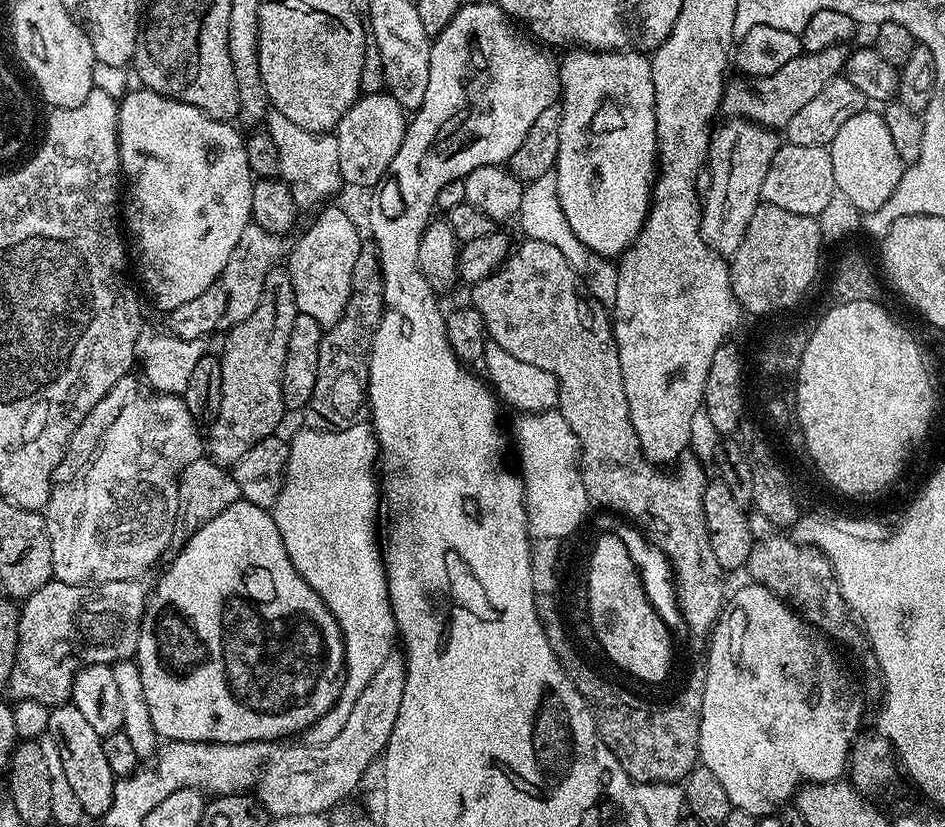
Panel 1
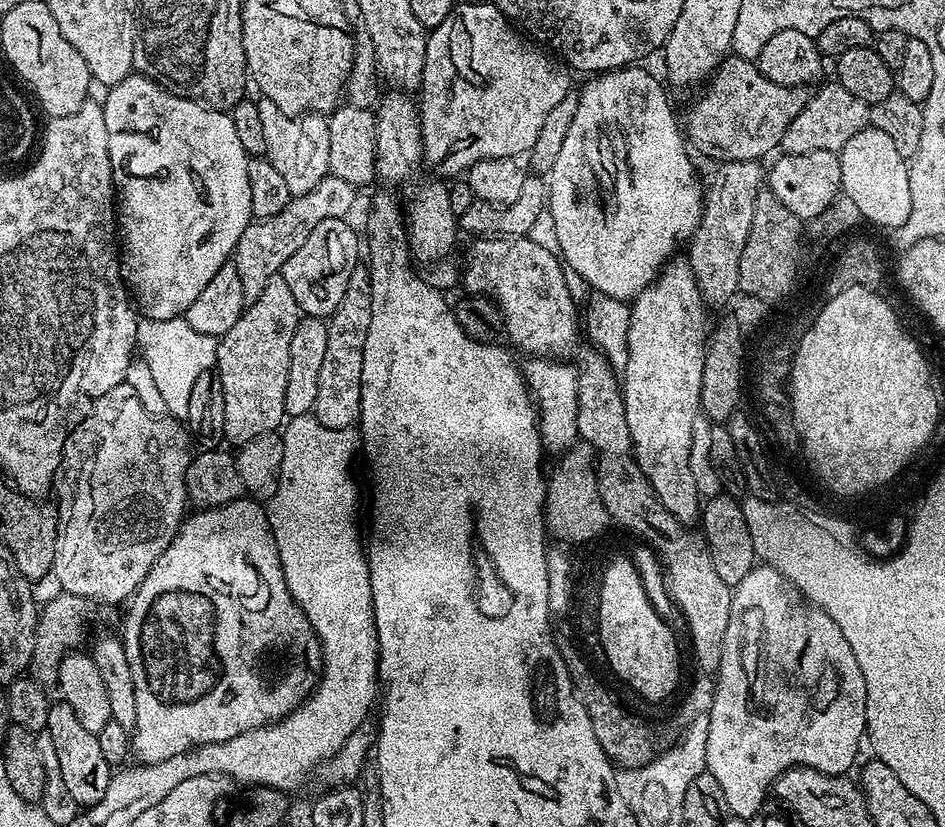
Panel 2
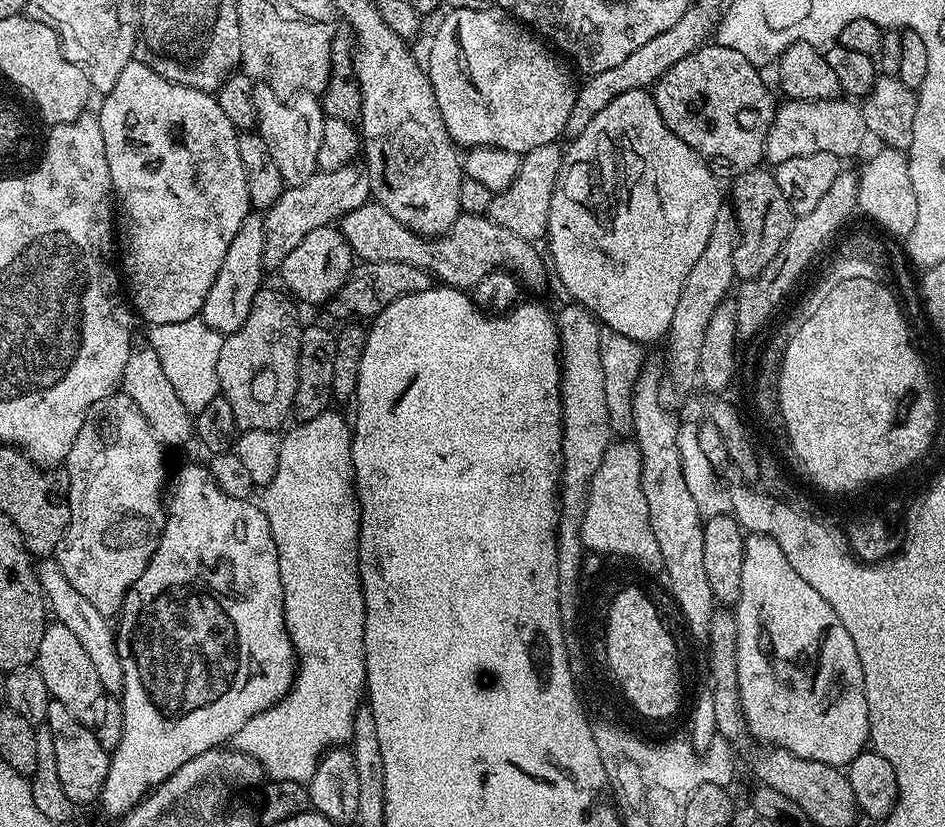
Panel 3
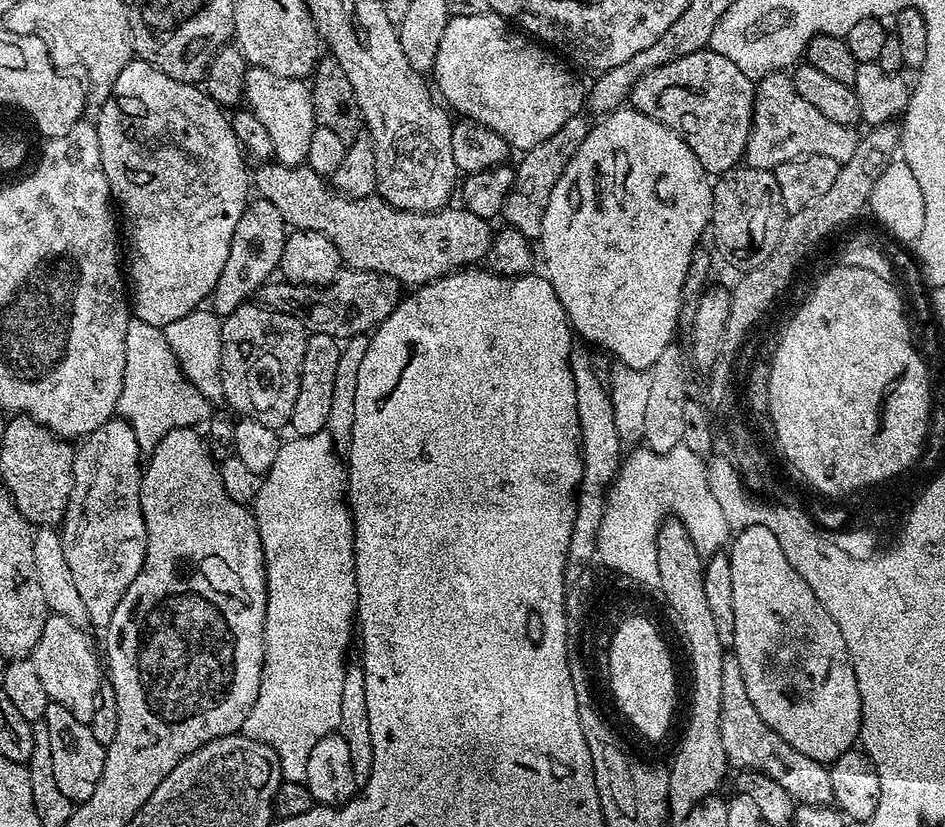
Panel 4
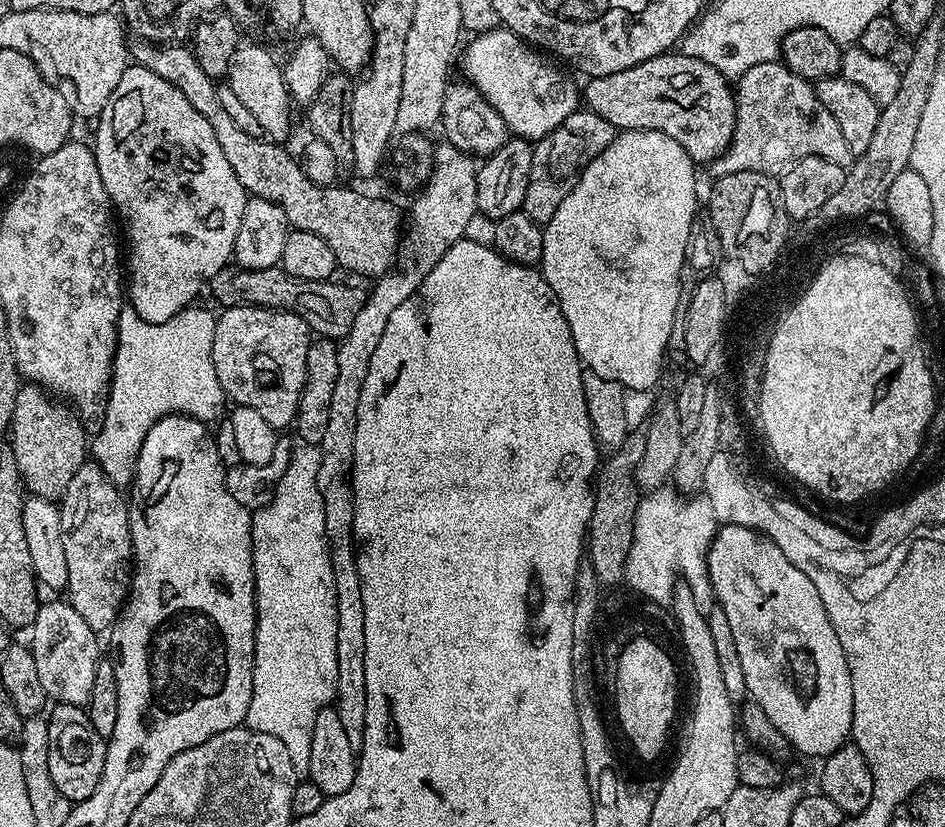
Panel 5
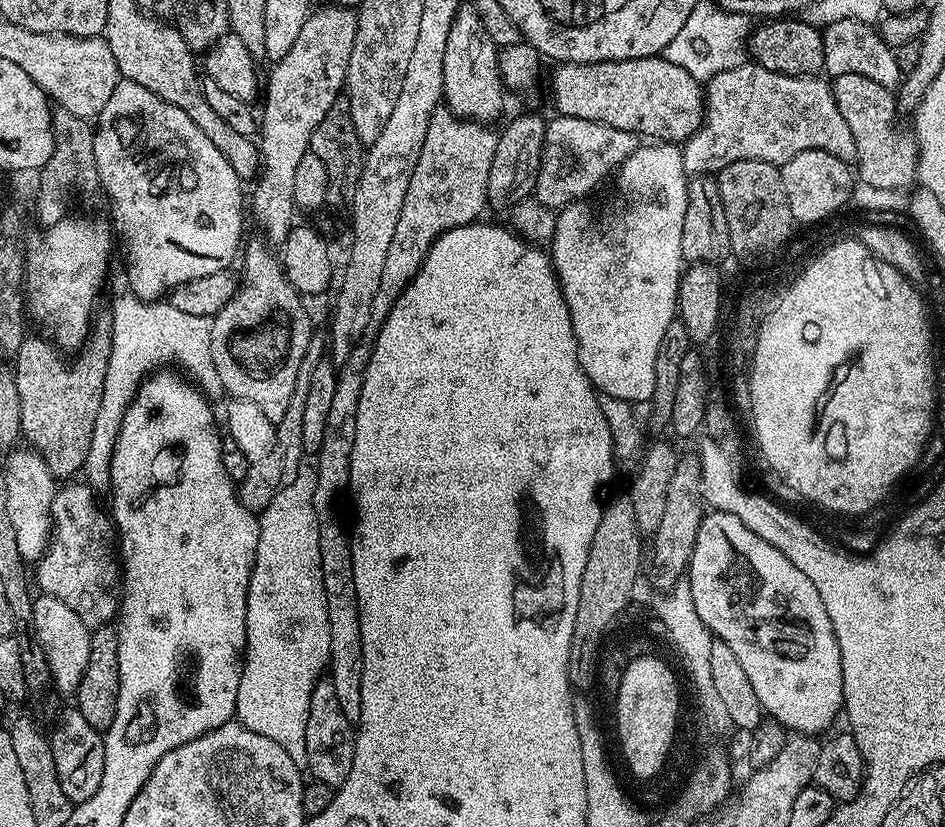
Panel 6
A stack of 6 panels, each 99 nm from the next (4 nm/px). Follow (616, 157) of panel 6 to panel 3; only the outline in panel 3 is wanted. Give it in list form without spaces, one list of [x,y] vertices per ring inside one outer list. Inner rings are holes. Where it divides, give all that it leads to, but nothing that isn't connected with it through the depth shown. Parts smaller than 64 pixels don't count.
[[[555,144],[536,147],[521,157],[518,174],[504,192],[493,195],[487,215],[500,226],[513,231],[523,240],[539,241],[547,235],[549,208],[560,177],[563,149]]]

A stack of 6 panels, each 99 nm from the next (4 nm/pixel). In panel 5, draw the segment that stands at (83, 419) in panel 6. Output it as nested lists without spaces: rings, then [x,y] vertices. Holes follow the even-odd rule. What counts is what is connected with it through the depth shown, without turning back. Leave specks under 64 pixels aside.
[[[28,382],[18,390],[10,425],[10,451],[14,454],[14,462],[18,462],[20,479],[24,481],[25,489],[31,495],[45,496],[46,499],[56,502],[63,497],[70,482],[74,482],[74,474],[78,474],[78,470],[90,456],[90,440],[88,436],[84,437],[83,423],[85,424],[85,421],[67,403],[45,392],[39,384]]]

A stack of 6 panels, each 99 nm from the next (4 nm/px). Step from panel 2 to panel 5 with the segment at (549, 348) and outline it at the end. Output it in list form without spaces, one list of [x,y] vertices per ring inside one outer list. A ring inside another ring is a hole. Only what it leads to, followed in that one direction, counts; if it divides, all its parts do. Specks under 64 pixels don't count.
[[[151,42],[137,45],[137,48],[135,45],[131,49],[131,59],[182,90],[190,106],[194,106],[194,110],[198,110],[198,114],[202,114],[202,118],[214,126],[214,138],[218,138],[218,146],[222,146],[222,154],[226,162],[230,162],[230,170],[234,170],[249,197],[257,196],[282,206],[289,225],[295,231],[318,234],[318,238],[330,246],[341,269],[357,272],[360,276],[379,278],[397,263],[398,249],[402,244],[402,216],[400,220],[399,210],[390,201],[363,196],[352,188],[312,184],[300,167],[299,159],[291,156],[284,146],[267,138],[246,134],[246,130],[238,130],[230,114],[222,110],[217,81],[210,79],[202,71],[202,66],[198,66],[191,47]]]

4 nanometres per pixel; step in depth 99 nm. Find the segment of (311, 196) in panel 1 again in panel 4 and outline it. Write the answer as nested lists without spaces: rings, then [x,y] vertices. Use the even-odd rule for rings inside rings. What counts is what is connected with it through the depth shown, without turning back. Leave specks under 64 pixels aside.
[[[249,67],[244,75],[243,103],[270,134],[270,142],[274,142],[272,154],[275,163],[294,168],[307,161],[310,134],[314,134],[318,125],[312,105],[312,89],[304,80],[282,78],[278,74],[270,74],[270,70],[265,68]]]

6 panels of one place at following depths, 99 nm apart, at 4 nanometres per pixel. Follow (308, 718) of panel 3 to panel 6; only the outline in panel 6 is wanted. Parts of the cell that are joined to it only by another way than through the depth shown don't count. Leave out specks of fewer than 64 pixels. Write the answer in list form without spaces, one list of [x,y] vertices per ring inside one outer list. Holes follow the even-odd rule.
[[[302,470],[294,478],[294,482],[290,482],[290,486],[286,486],[281,490],[274,498],[274,502],[270,502],[270,506],[266,506],[266,510],[259,513],[258,550],[254,558],[248,597],[246,598],[246,626],[248,627],[246,642],[248,646],[244,653],[244,669],[238,682],[238,702],[236,703],[235,715],[235,719],[239,723],[246,725],[250,730],[254,730],[254,734],[262,734],[262,738],[270,738],[270,742],[278,742],[278,746],[282,746],[282,750],[286,750],[286,754],[290,754],[290,758],[294,758],[294,762],[302,770],[308,767],[308,759],[306,758],[306,718],[310,714],[310,698],[314,694],[314,686],[325,675],[328,659],[332,653],[330,650],[330,622],[326,614],[326,590],[322,586],[322,554],[318,546],[320,523],[314,514],[315,489],[315,471]]]

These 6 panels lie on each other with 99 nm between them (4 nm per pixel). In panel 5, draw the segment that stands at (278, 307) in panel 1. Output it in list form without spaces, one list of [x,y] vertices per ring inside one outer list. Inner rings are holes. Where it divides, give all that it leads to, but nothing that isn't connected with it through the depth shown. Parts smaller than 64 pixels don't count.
[[[240,304],[216,316],[213,364],[227,399],[233,405],[258,410],[277,430],[291,425],[306,382],[306,350],[310,343],[308,323],[278,308]]]

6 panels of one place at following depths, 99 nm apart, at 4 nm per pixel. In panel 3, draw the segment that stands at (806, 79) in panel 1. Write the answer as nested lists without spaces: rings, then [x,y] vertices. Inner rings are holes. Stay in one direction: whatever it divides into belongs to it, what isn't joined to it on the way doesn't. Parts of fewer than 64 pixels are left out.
[[[709,42],[694,54],[682,58],[682,62],[674,62],[666,74],[654,85],[656,105],[662,114],[662,122],[670,126],[686,146],[690,146],[708,163],[711,172],[717,177],[735,178],[752,168],[761,167],[764,160],[764,147],[770,126],[776,117],[778,100],[772,97],[770,89],[764,85],[760,77],[761,69],[752,64],[738,50],[730,50],[730,46],[722,46]]]

